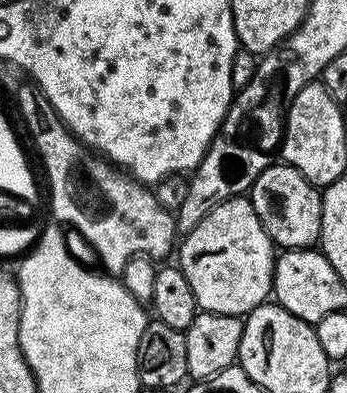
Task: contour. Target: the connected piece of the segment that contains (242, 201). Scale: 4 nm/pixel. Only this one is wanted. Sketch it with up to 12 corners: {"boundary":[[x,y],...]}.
{"boundary":[[248,197],[229,198],[179,242],[207,314],[270,297],[275,247]]}

